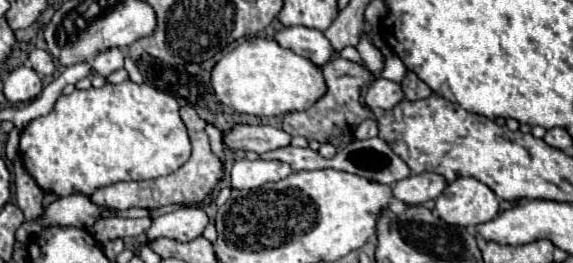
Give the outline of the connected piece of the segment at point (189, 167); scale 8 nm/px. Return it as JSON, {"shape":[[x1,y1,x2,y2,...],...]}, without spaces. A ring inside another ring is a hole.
{"shape":[[182,105,180,107,180,119,184,121,184,125,188,129,188,137,190,137,190,143,192,143,192,155,178,171,174,171,174,173,170,173,166,177,148,179,148,181,120,181,120,183,112,183,112,185,100,187,100,189,96,189,92,193,94,203,106,205,106,207,112,207,112,209,118,209,118,211,130,209,130,207,158,209,158,207,170,205,170,203,202,201,208,193,218,189,220,175,222,175,222,171,220,171,222,163,210,149,208,135,206,135,206,121,200,119,190,105]]}

